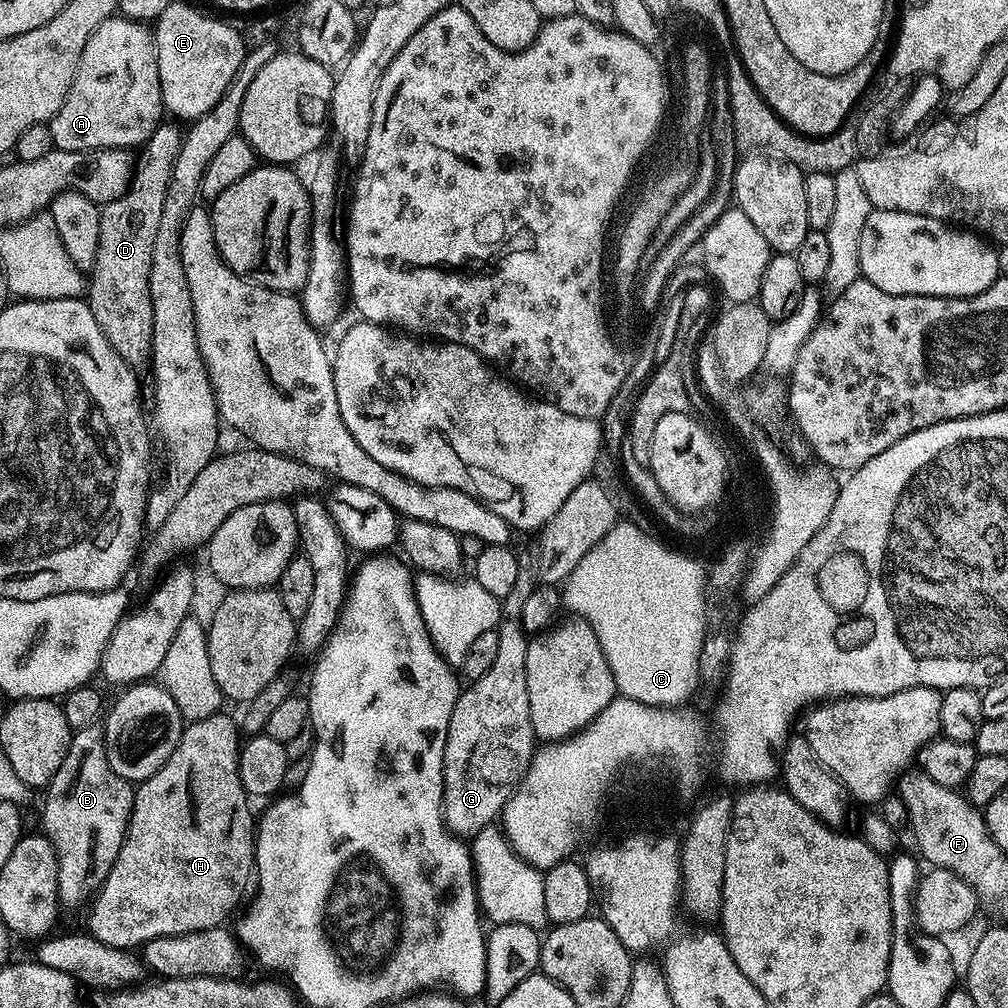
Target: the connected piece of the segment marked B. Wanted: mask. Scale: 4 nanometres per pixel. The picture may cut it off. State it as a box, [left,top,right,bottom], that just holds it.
[42,723,133,905]

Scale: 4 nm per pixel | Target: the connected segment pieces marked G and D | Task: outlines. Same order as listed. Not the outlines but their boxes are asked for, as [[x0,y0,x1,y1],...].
[[444,566,538,838],[86,122,184,366]]

